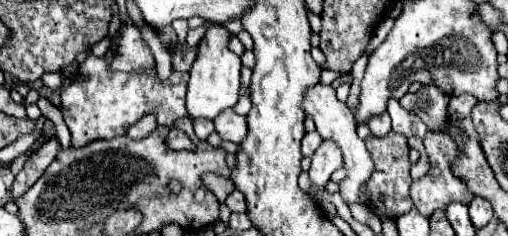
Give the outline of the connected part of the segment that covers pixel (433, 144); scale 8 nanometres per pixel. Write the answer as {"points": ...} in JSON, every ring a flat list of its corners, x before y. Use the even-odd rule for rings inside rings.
{"points":[[428,133,424,137,424,147,426,147,426,153,428,153,428,159,430,159,430,171,426,177,418,179,412,183,412,189,410,189,410,195,412,195,412,201,414,201,414,207,424,215,424,217,430,217,436,209,442,209,446,211,446,207,454,201,458,203,464,203,464,205,470,205,470,201,474,199,474,195,468,191,466,183,456,177,452,173,452,163,458,159,460,151,458,151,458,145,452,141,450,135,446,133]]}

